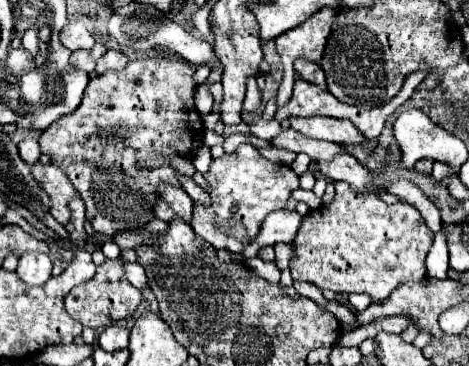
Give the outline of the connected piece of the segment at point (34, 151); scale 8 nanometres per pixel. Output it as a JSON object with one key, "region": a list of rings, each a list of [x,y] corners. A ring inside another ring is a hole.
{"region":[[[26,138],[26,140],[22,140],[20,144],[18,144],[18,152],[20,152],[20,158],[26,162],[26,164],[34,164],[34,162],[38,162],[38,158],[40,158],[40,146],[38,146],[38,140],[32,140],[32,138]]]}

